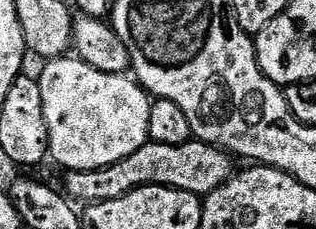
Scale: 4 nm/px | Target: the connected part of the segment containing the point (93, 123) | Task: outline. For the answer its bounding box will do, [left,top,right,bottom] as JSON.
[39,55,152,173]

